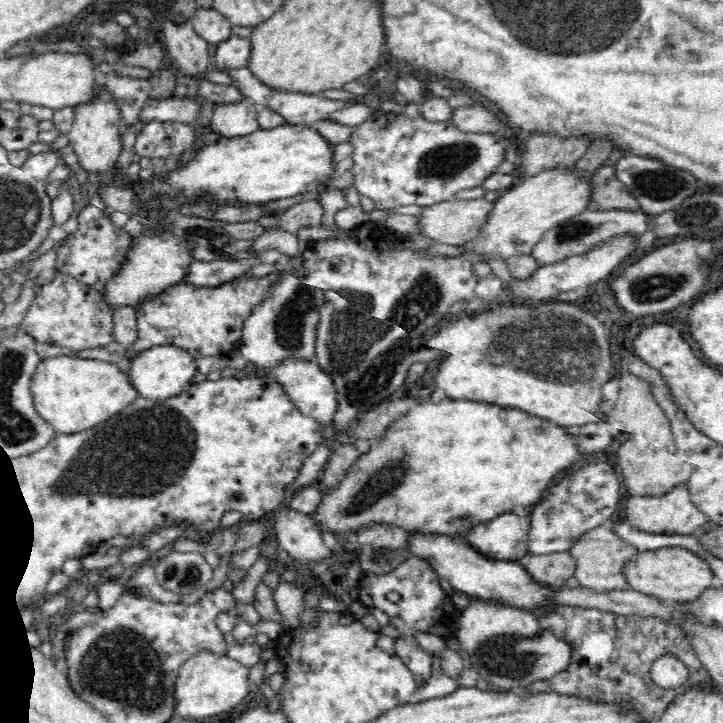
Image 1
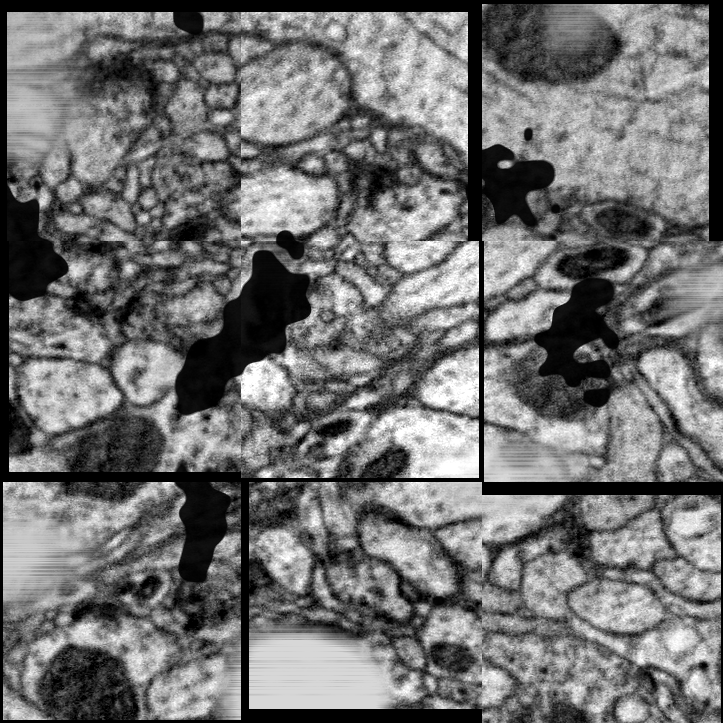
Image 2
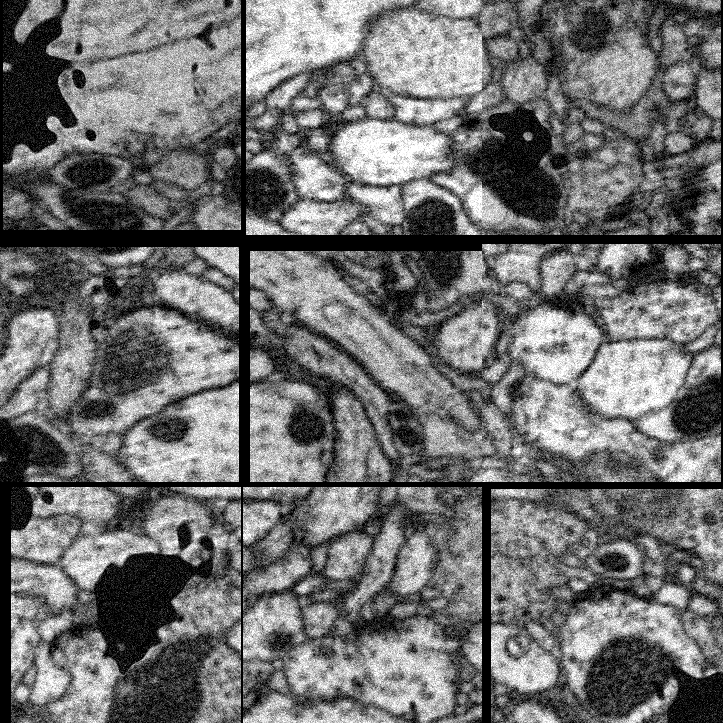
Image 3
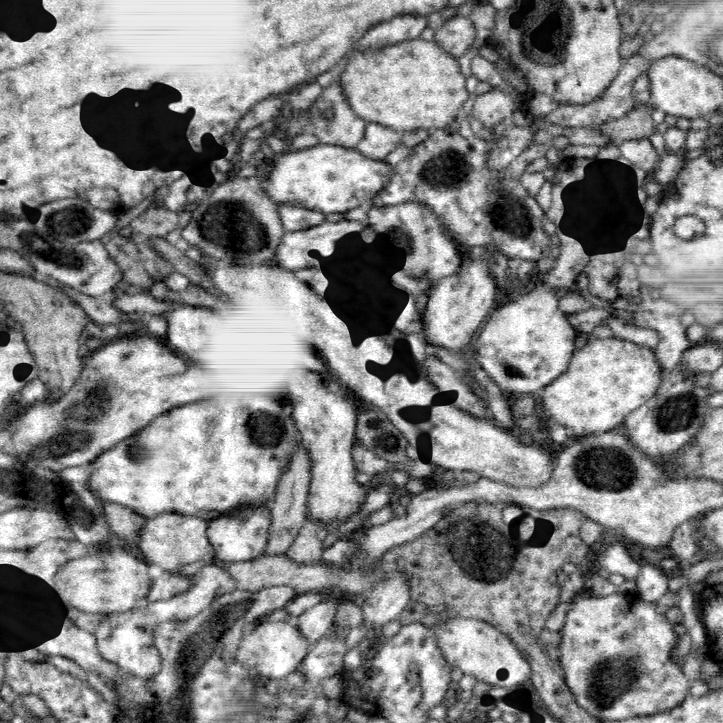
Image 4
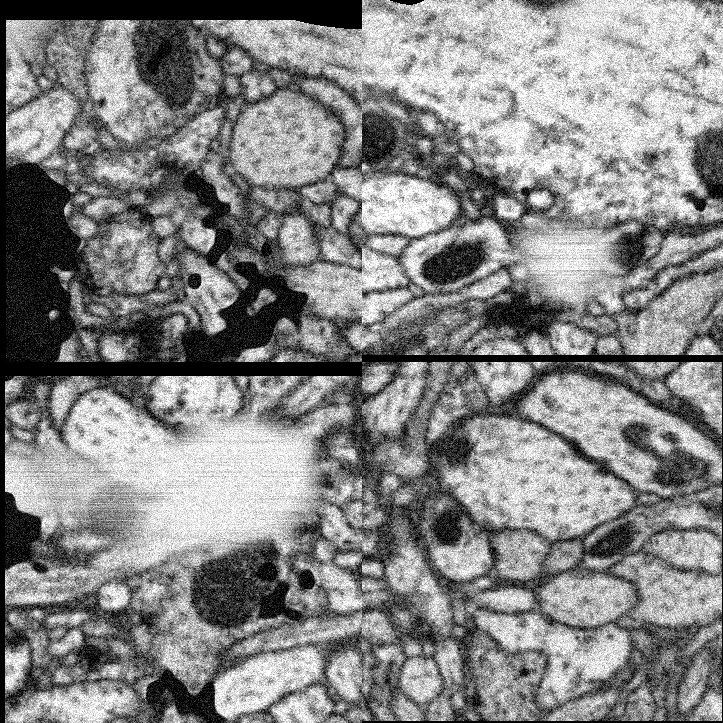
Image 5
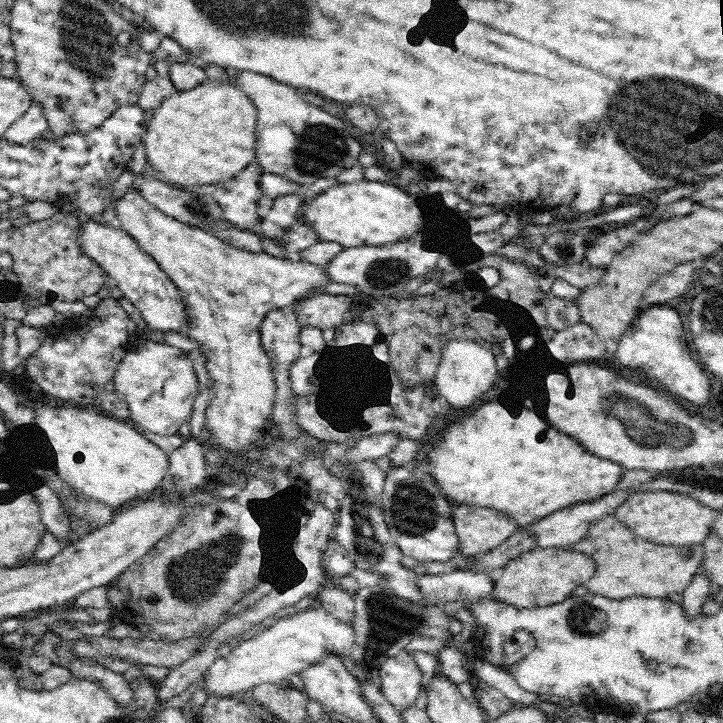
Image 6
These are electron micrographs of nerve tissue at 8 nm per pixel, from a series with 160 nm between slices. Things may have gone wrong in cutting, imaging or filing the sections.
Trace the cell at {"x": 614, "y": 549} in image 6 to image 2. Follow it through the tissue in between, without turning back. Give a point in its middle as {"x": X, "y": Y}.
{"x": 678, "y": 576}

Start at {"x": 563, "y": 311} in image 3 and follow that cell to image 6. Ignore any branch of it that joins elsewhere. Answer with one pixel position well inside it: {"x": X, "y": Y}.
{"x": 160, "y": 384}

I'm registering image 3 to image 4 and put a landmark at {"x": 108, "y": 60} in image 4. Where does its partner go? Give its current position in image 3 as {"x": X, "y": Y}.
{"x": 148, "y": 19}

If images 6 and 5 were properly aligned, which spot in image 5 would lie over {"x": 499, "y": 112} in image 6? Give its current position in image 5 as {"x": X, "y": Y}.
{"x": 566, "y": 126}

